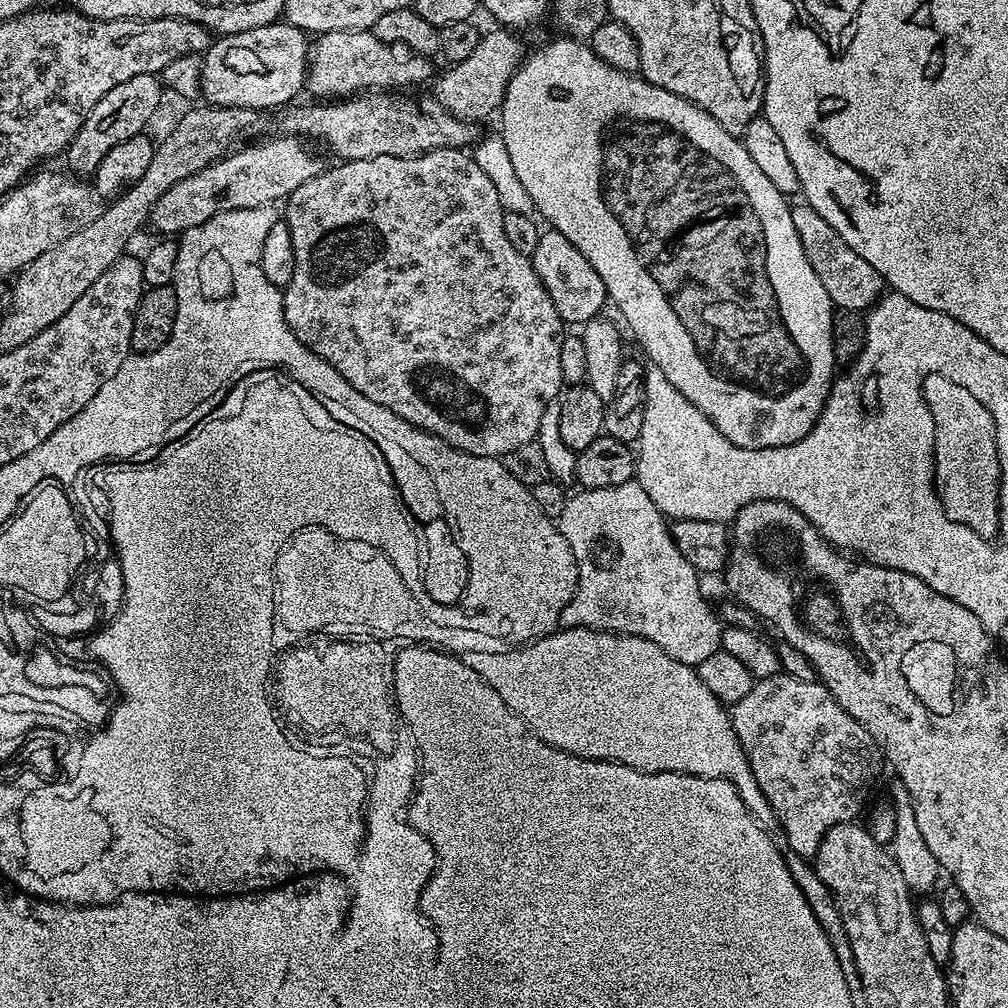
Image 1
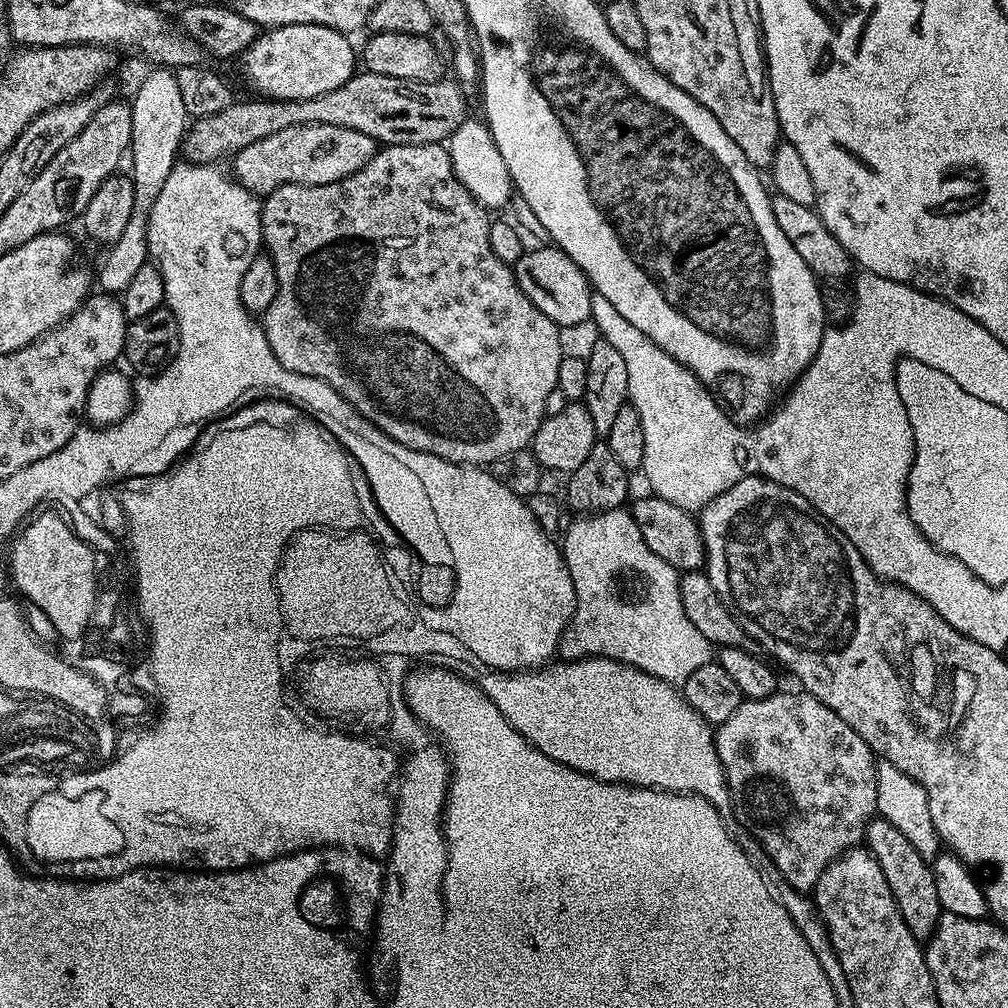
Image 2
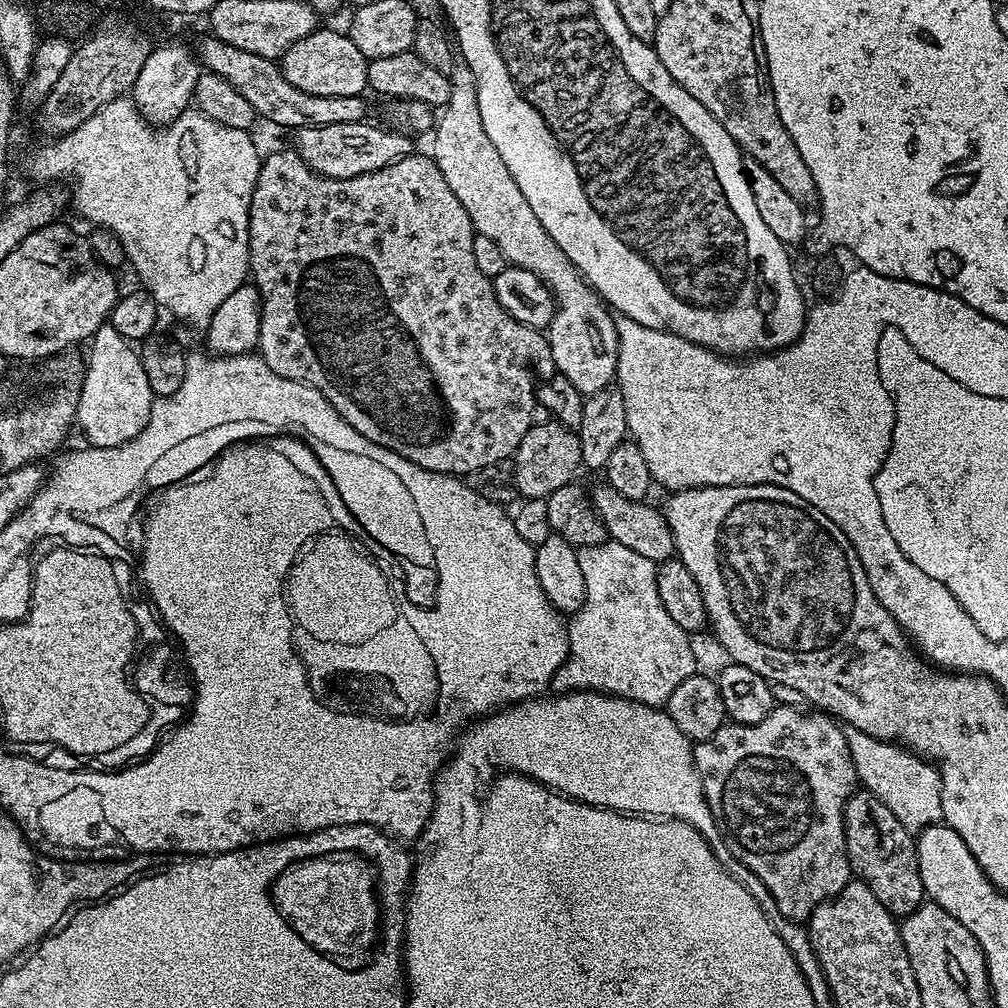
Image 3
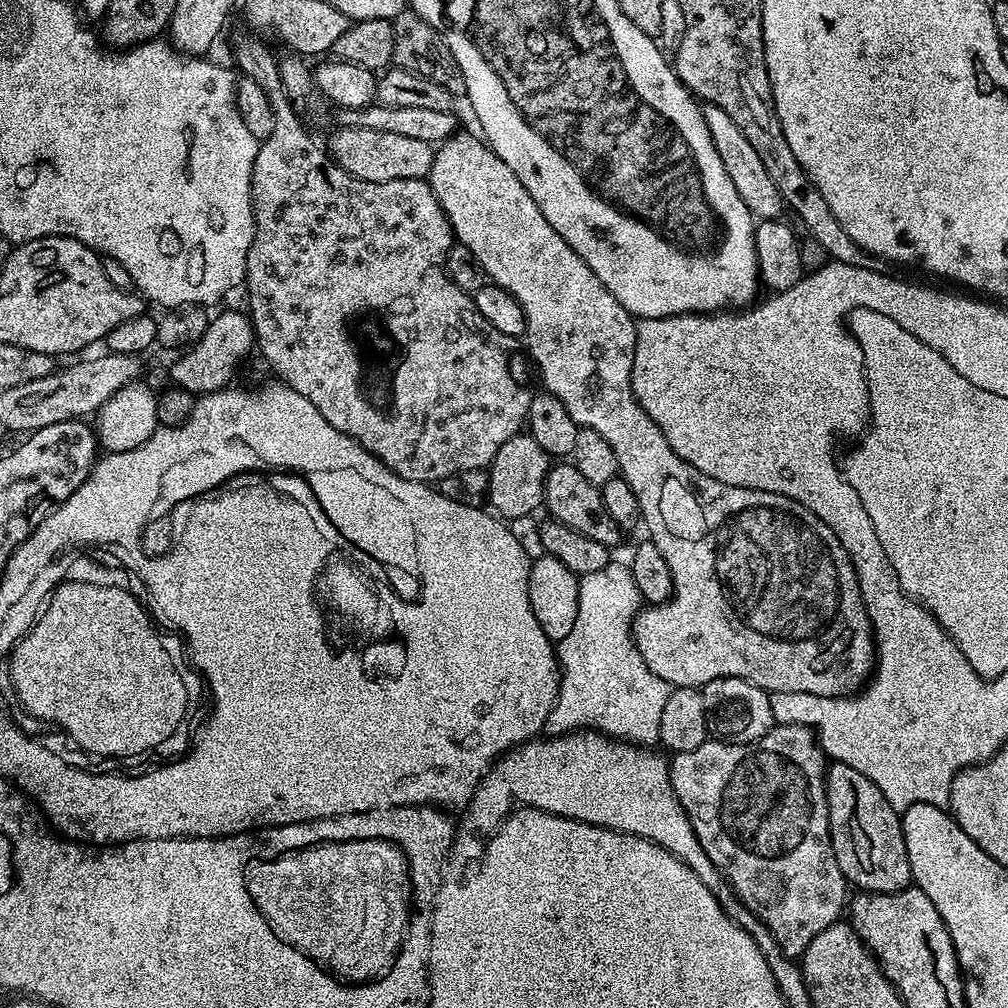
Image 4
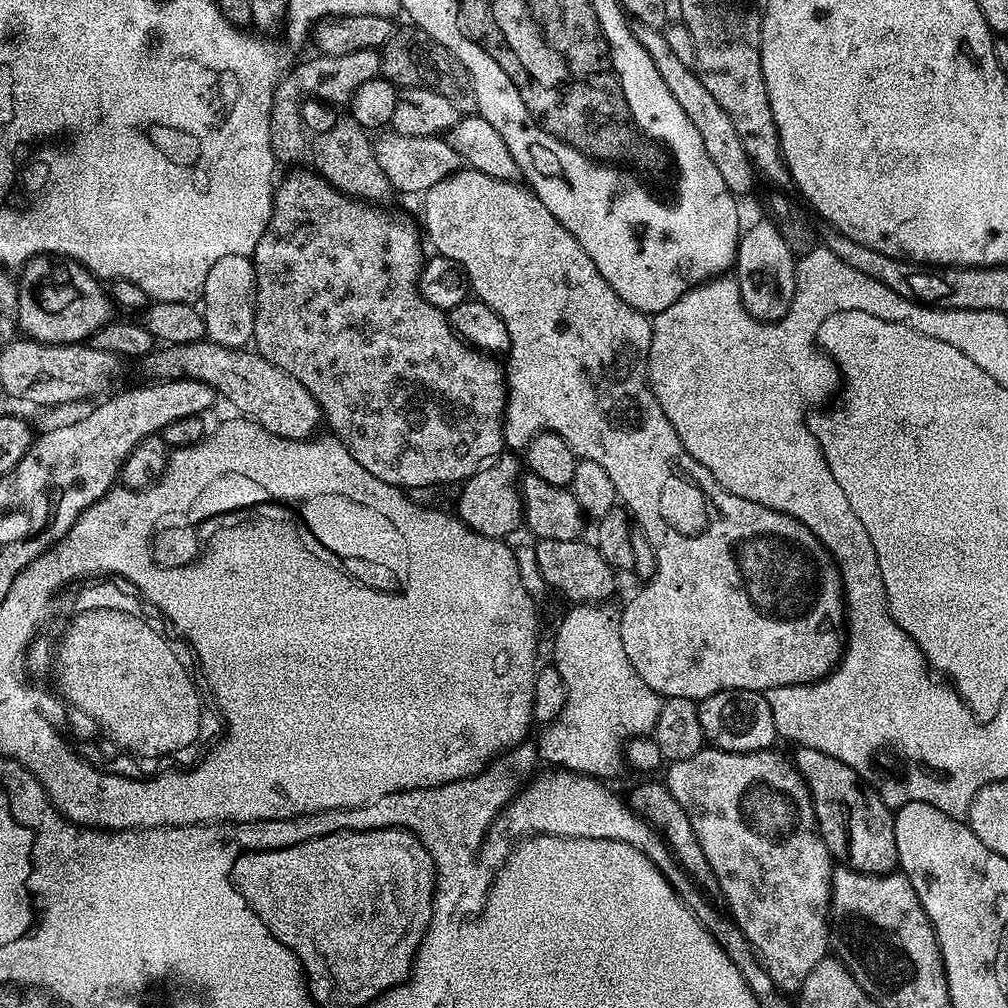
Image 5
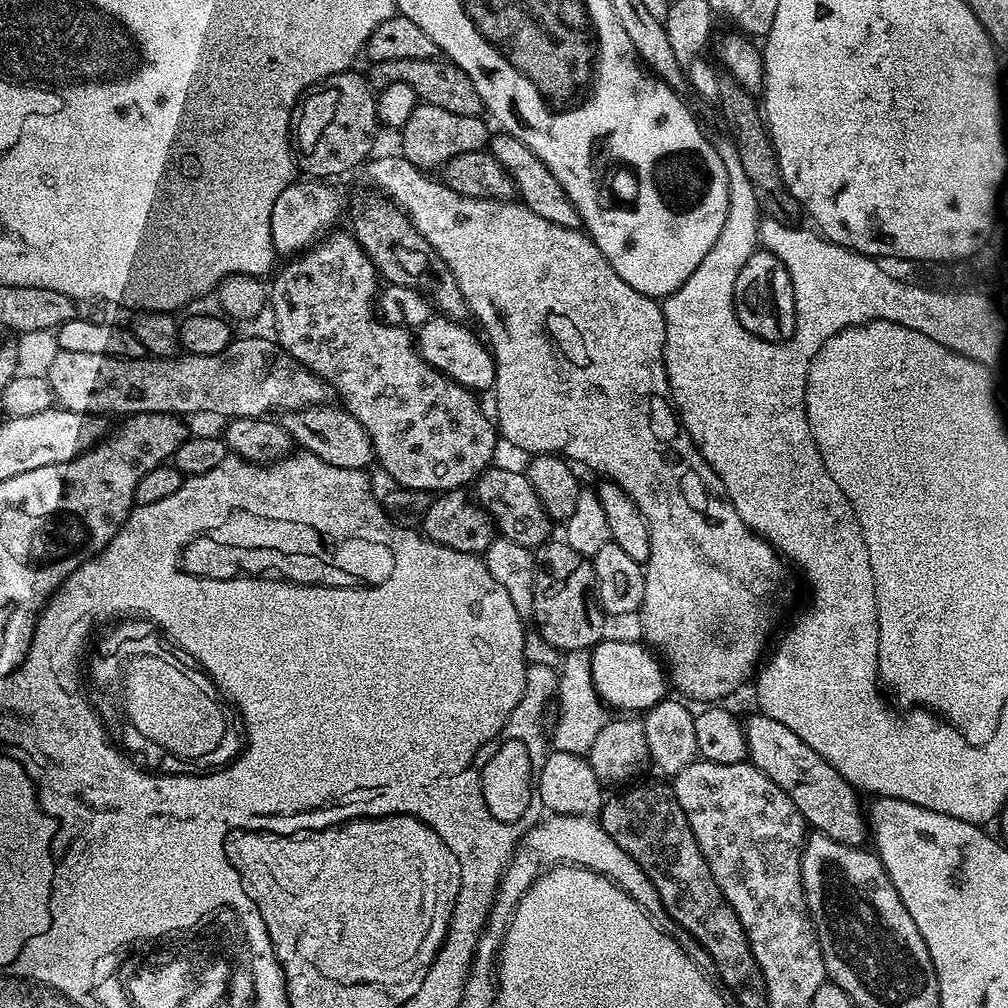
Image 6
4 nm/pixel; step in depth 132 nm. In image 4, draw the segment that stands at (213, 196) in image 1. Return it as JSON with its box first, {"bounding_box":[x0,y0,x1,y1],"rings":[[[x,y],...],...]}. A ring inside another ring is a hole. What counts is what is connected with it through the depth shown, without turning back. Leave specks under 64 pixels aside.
{"bounding_box":[327,127,433,182],"rings":[[[337,127],[327,151],[336,165],[344,168],[354,178],[366,182],[394,182],[414,178],[423,180],[432,168],[433,145],[418,142],[418,138],[406,138],[402,134],[386,134],[382,130]]]}

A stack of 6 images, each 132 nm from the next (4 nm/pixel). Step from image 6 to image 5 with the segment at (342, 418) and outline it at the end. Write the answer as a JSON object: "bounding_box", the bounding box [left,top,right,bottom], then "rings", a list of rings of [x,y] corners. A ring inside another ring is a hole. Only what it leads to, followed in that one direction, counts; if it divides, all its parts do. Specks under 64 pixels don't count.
{"bounding_box":[142,338,322,440],"rings":[[[205,338],[193,344],[157,347],[143,357],[142,364],[146,371],[152,372],[151,379],[156,382],[201,380],[216,389],[223,399],[225,396],[243,419],[254,421],[278,438],[310,440],[321,431],[322,413],[310,390],[255,350],[227,348]]]}

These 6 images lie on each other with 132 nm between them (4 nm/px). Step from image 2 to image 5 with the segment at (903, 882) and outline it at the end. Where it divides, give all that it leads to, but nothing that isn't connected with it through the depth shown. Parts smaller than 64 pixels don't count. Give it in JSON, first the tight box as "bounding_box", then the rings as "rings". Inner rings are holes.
{"bounding_box":[795,747,900,876],"rings":[[[797,747],[795,751],[796,769],[810,790],[820,837],[826,842],[833,861],[843,861],[855,872],[871,876],[887,876],[897,871],[900,859],[894,842],[896,817],[893,809],[885,804],[871,784],[864,783],[859,774],[850,770],[846,762],[838,762],[838,758],[830,758],[830,754],[813,748]]]}

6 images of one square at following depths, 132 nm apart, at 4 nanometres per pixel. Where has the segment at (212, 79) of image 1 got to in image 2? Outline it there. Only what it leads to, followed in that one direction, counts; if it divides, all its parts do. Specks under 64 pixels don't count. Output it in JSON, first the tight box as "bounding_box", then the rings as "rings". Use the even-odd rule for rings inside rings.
{"bounding_box":[238,24,358,100],"rings":[[[291,24],[281,28],[270,28],[261,31],[255,42],[239,57],[238,63],[244,76],[257,88],[259,95],[274,100],[305,100],[318,98],[318,94],[326,94],[330,90],[338,90],[342,82],[355,76],[358,71],[358,52],[352,49],[347,35],[330,26],[317,24]]]}

